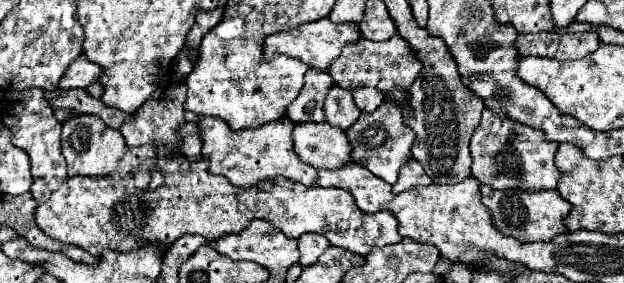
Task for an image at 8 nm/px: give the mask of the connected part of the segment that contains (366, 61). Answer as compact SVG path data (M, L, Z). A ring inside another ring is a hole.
M394 34L386 42L368 42L366 38L360 38L356 44L348 44L342 50L342 56L338 56L328 66L328 74L342 88L350 90L356 86L372 86L384 92L388 92L392 86L410 88L420 70L422 70L422 62L418 60L418 56L414 56L410 44L406 44L406 40L398 34Z

